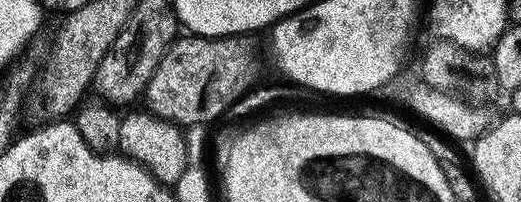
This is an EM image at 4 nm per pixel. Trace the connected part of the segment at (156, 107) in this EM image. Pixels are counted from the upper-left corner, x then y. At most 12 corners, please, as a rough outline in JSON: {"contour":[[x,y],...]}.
{"contour":[[248,35],[177,36],[142,94],[207,126],[257,84]]}

